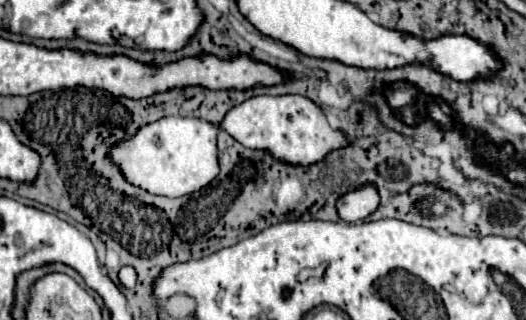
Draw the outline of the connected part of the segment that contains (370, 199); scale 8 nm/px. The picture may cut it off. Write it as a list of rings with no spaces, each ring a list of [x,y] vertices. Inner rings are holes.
[[[373,186],[361,188],[361,192],[349,192],[337,200],[337,212],[345,222],[359,222],[367,218],[379,206],[379,196]]]

